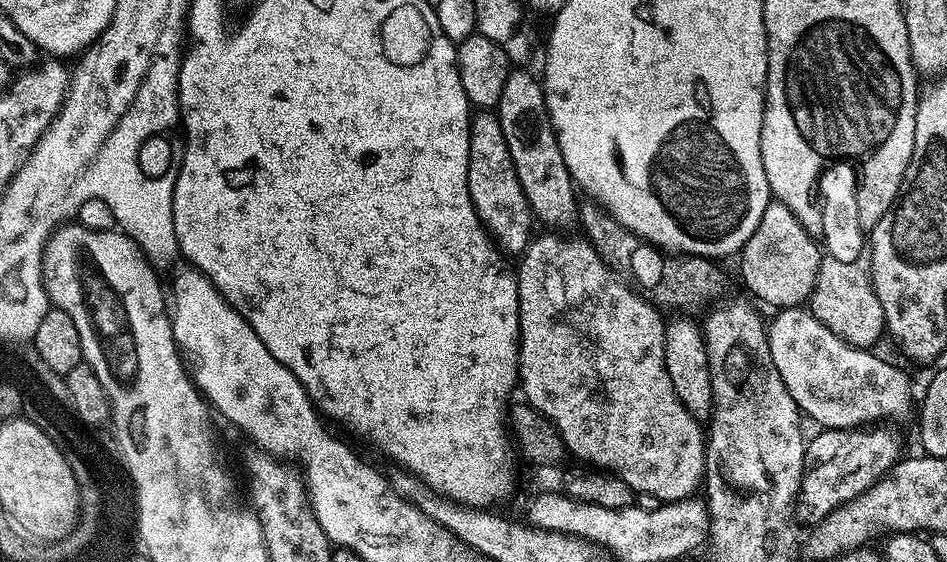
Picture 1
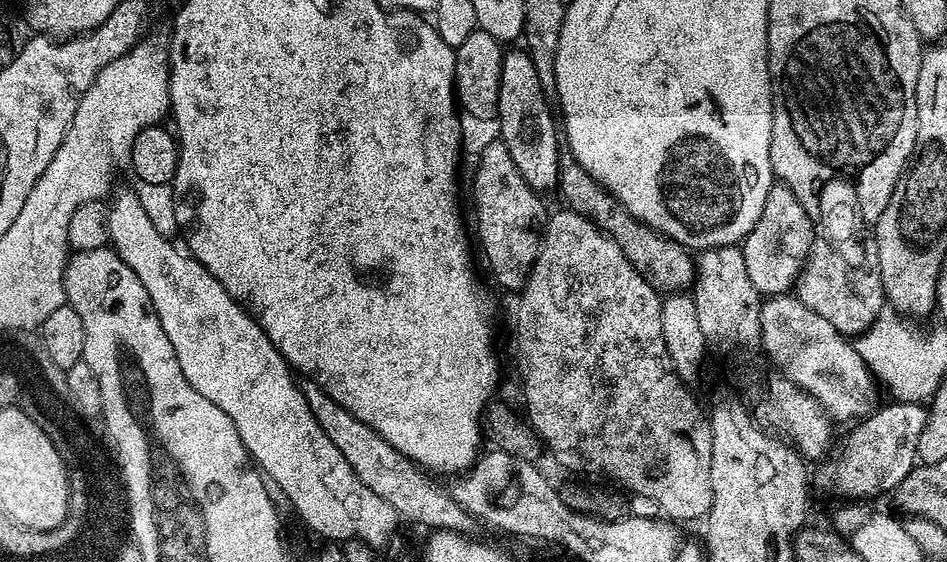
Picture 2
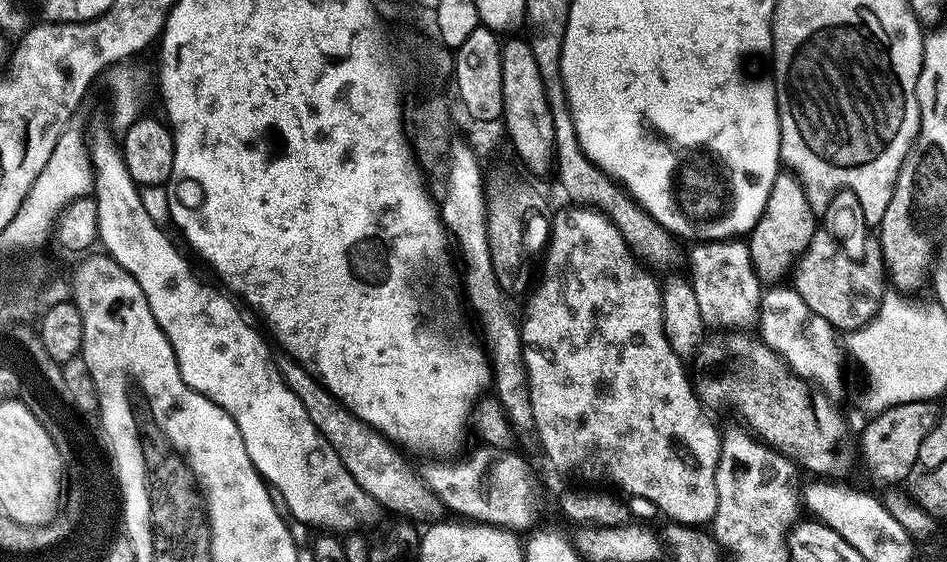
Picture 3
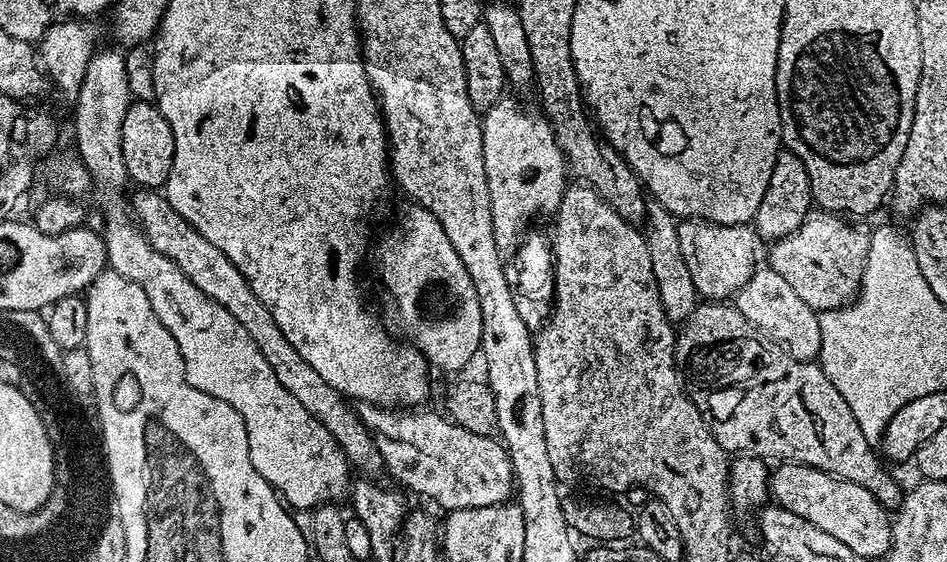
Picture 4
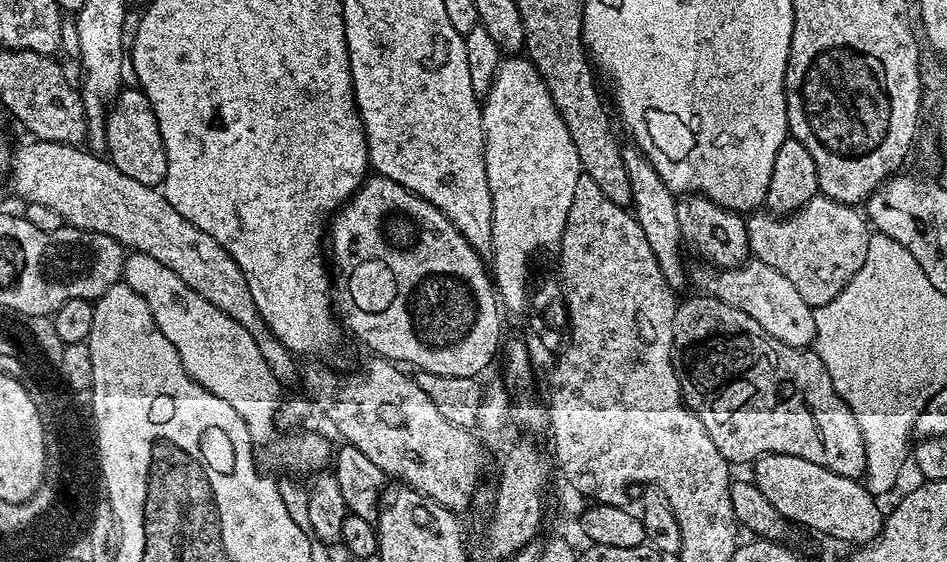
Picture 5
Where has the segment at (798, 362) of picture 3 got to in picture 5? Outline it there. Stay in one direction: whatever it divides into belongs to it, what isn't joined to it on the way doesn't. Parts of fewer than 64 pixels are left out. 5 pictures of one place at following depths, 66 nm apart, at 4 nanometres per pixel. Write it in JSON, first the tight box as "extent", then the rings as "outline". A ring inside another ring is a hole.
{"extent":[707,258,815,348],"outline":[[[752,258],[739,268],[726,268],[713,273],[708,280],[707,291],[722,302],[750,314],[750,318],[754,318],[754,322],[758,322],[758,326],[762,326],[762,330],[766,330],[772,339],[795,348],[808,348],[815,341],[814,310],[802,299],[802,294],[794,290],[794,285],[774,270],[774,266],[766,266],[761,260]]]}

